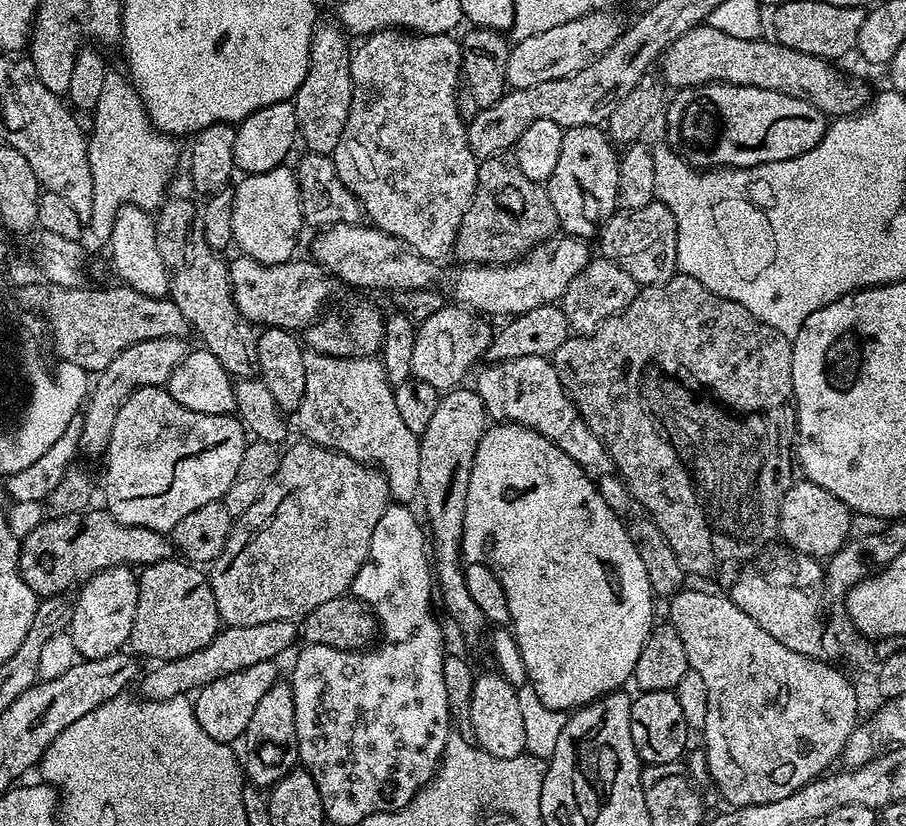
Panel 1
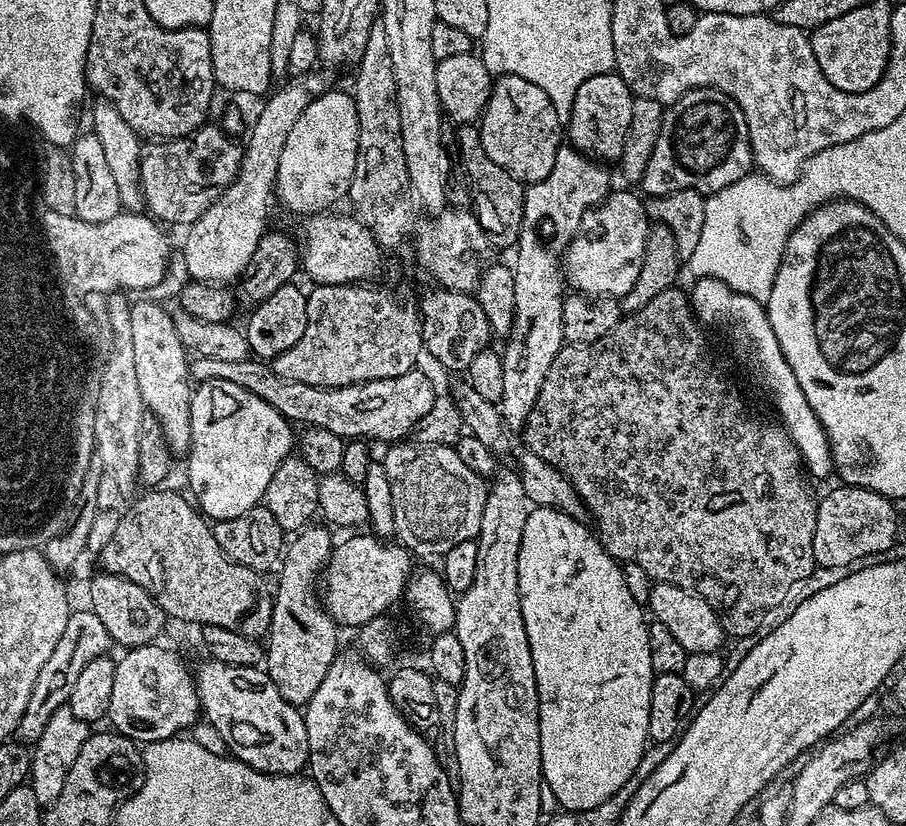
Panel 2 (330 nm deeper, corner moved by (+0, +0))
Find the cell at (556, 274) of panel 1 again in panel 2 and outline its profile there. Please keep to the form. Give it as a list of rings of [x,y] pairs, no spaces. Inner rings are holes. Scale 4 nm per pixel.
[[[613,191],[607,200],[584,213],[580,230],[566,253],[566,280],[589,298],[623,298],[638,282],[646,254],[650,221],[646,204],[632,192]]]

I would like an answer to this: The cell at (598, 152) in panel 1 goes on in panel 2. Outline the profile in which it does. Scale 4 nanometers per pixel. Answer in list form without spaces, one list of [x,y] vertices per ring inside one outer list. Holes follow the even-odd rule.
[[[613,70],[606,74],[594,74],[594,78],[586,78],[582,86],[578,86],[578,94],[574,94],[574,110],[566,121],[566,136],[571,147],[578,149],[585,156],[601,162],[619,161],[622,146],[626,146],[626,130],[630,126],[630,118],[634,115],[634,93],[619,72]]]

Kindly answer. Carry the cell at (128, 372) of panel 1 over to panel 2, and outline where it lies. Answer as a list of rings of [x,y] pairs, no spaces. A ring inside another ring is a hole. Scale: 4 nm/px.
[[[196,356],[190,364],[190,376],[196,382],[205,380],[234,382],[234,386],[242,386],[242,390],[250,390],[250,394],[258,394],[262,402],[270,402],[270,406],[274,406],[274,410],[278,410],[278,414],[282,414],[293,425],[330,430],[330,434],[338,434],[345,438],[363,438],[368,442],[373,442],[372,440],[400,442],[411,437],[416,431],[416,423],[432,409],[438,395],[438,389],[432,385],[431,378],[419,370],[398,374],[394,378],[371,380],[365,384],[351,384],[345,388],[318,388],[306,386],[306,382],[283,380],[282,377],[274,374],[271,363],[255,358],[242,362],[218,362],[218,358]]]

